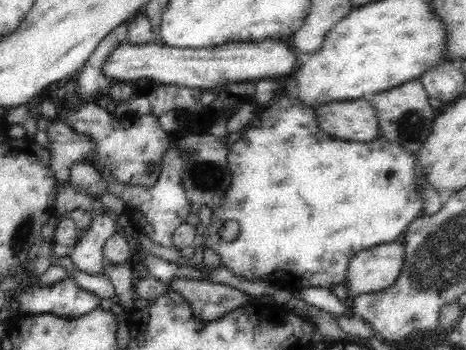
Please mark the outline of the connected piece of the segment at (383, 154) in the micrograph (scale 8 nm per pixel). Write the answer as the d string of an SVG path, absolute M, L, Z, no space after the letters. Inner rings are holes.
M280 92L276 96L257 100L253 117L249 123L243 127L242 138L230 145L227 154L228 168L233 173L233 179L230 188L222 197L222 204L212 211L211 225L207 227L204 236L204 245L213 249L215 253L221 256L222 265L225 265L231 273L242 277L243 279L258 279L259 281L268 281L281 286L281 289L287 289L290 293L297 292L301 287L327 287L331 285L345 284L345 275L349 259L359 251L359 249L369 249L373 245L395 242L399 235L406 231L406 228L413 220L425 214L423 209L423 195L421 190L415 184L416 165L418 163L416 152L405 149L398 143L391 142L383 136L375 137L371 141L353 141L339 139L332 135L325 135L321 131L317 120L315 120L315 110L305 105L298 96L289 96ZM226 221L237 221L240 233L230 241L225 241L219 236L219 230Z

